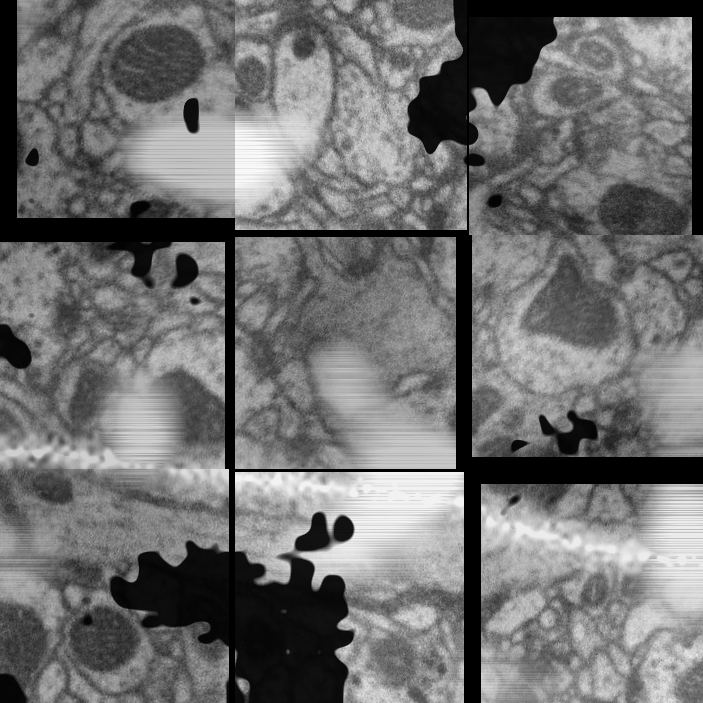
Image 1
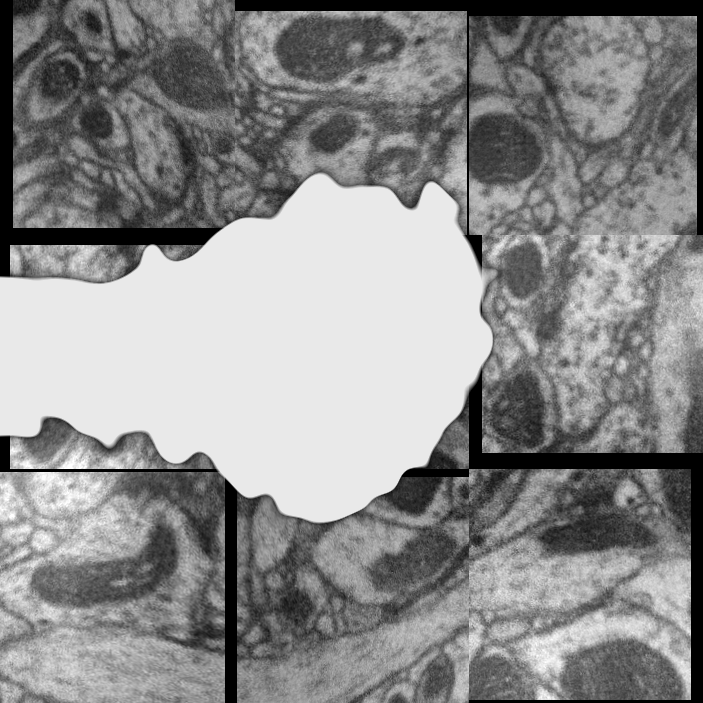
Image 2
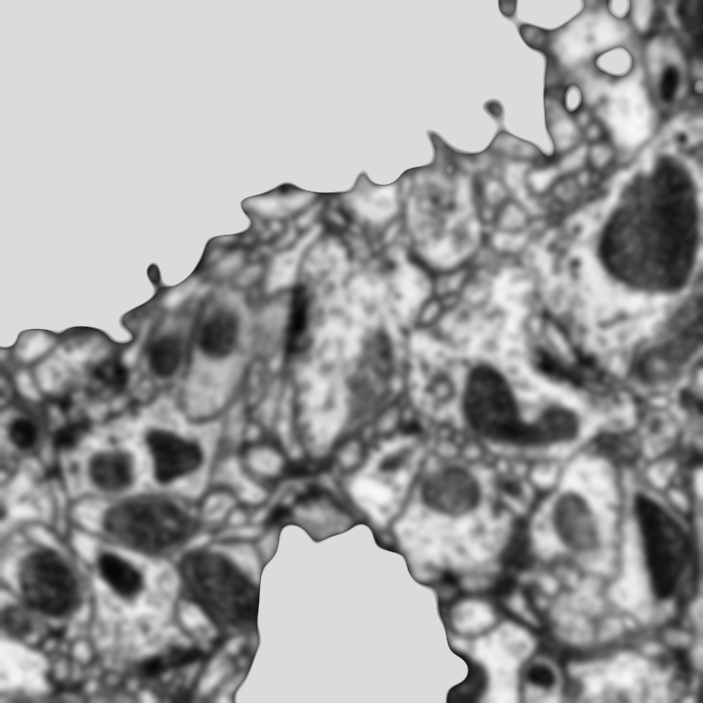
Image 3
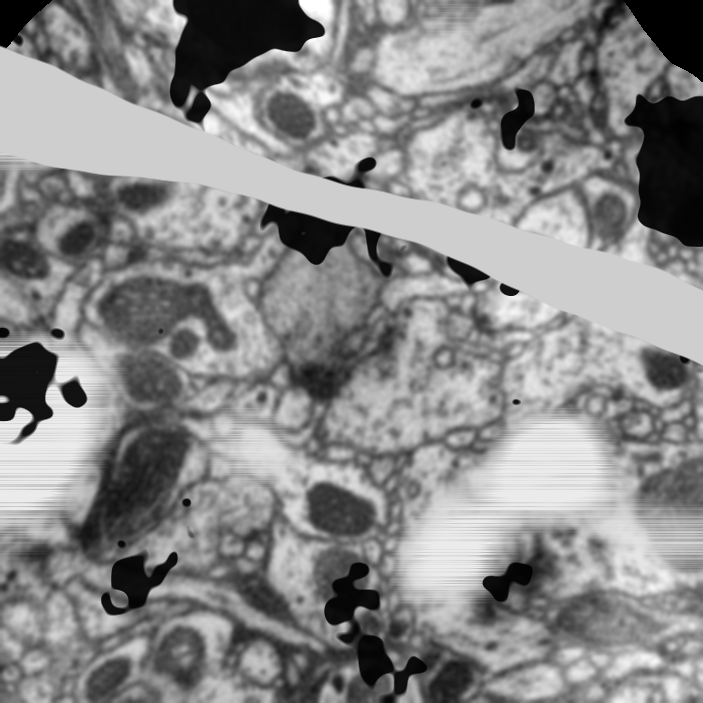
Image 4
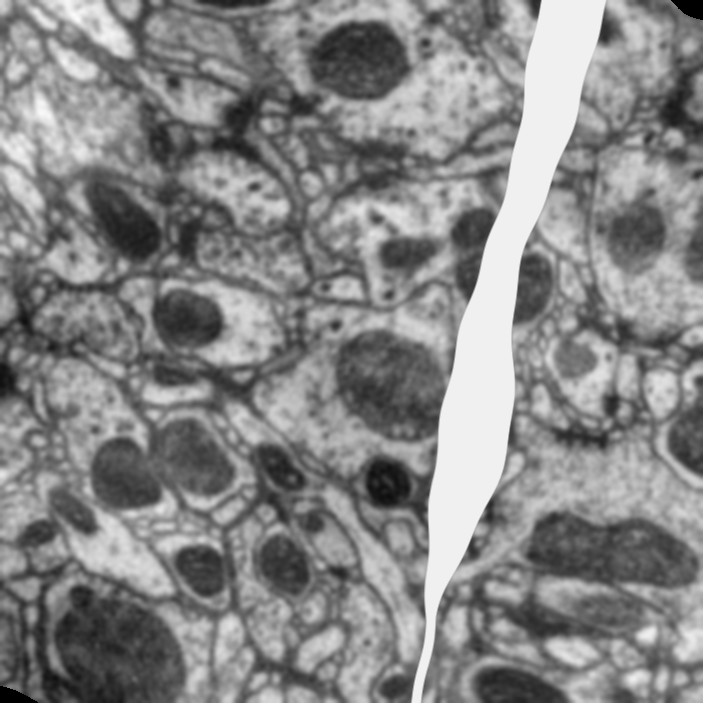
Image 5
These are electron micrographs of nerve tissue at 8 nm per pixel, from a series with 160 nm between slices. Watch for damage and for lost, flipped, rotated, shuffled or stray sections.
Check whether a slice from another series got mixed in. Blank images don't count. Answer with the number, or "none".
none

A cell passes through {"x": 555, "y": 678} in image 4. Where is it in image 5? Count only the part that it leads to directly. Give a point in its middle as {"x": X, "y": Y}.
{"x": 638, "y": 256}

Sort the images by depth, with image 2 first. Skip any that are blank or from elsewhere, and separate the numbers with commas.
2, 1, 4, 3, 5

